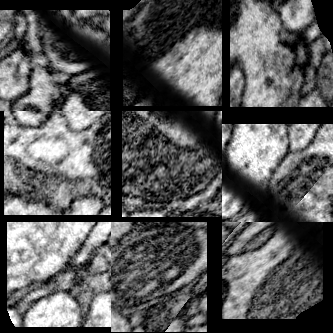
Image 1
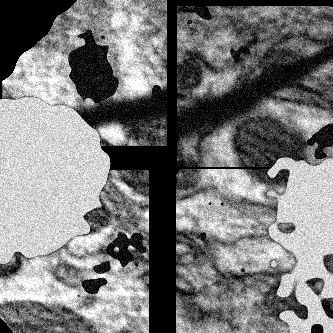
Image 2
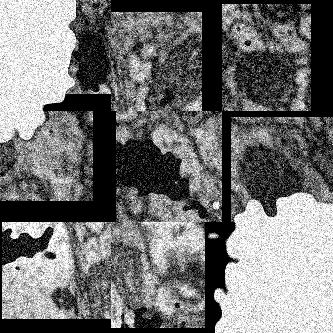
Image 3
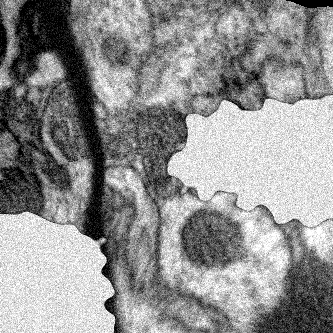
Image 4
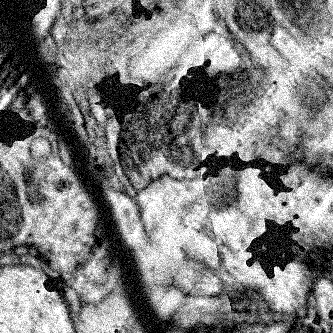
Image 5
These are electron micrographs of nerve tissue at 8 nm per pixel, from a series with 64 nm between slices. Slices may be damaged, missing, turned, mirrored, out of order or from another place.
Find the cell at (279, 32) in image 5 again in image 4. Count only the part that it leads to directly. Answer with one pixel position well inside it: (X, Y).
(285, 86)

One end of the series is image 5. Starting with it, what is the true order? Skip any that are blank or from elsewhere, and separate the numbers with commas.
5, 3, 2, 1, 4

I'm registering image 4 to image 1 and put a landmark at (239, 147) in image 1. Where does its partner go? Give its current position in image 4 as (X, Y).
(148, 325)

